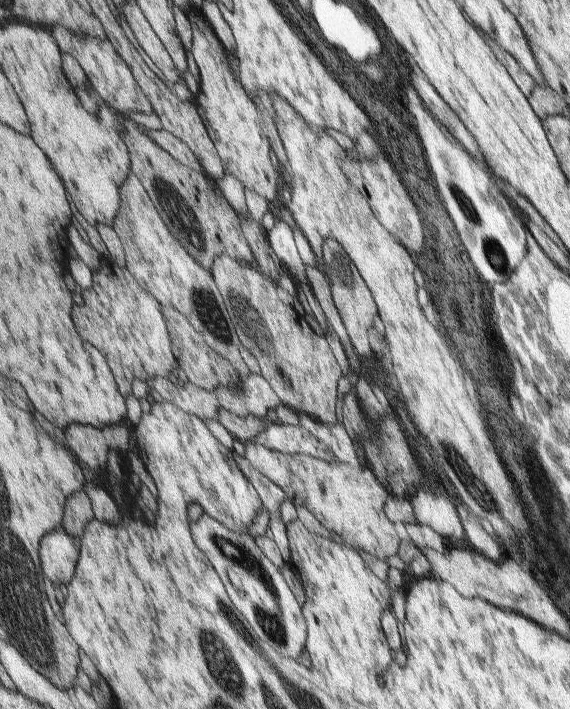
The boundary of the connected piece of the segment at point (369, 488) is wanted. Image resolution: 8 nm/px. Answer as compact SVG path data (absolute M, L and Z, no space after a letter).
M257 441L245 445L245 458L258 471L282 486L294 505L307 508L335 538L345 540L355 549L360 548L380 560L396 556L400 541L394 523L384 512L389 494L367 466L358 470L340 461L328 464L305 454L292 456L266 448Z

